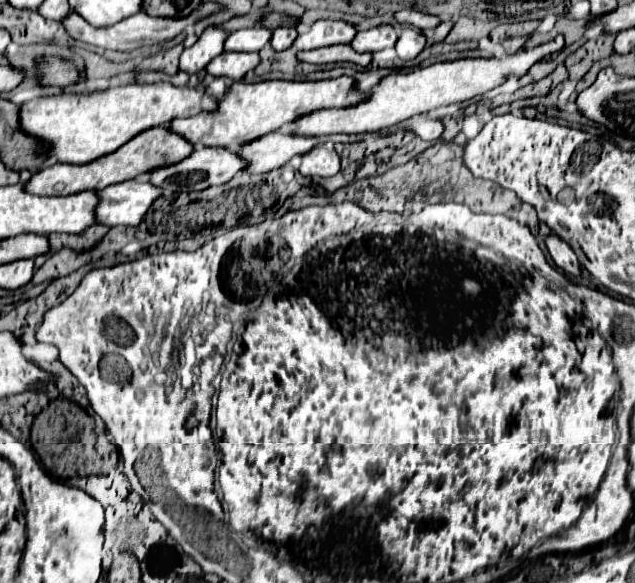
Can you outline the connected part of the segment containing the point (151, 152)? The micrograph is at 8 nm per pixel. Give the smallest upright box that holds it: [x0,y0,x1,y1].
[24,126,192,196]

